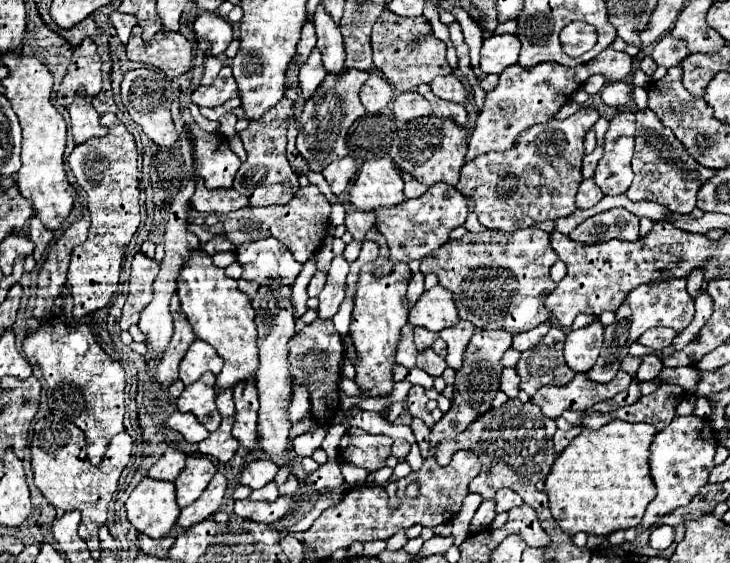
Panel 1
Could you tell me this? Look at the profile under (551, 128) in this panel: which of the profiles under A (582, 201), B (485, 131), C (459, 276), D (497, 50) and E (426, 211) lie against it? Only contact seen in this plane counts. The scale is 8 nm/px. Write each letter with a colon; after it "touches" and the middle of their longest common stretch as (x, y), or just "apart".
A: touches (575, 198)
B: touches (513, 143)
C: touches (507, 231)
D: apart
E: touches (459, 190)

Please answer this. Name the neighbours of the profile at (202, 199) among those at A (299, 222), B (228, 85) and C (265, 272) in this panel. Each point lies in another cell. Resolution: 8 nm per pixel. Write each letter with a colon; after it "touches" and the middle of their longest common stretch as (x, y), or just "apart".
A: touches (234, 210)
B: apart
C: apart

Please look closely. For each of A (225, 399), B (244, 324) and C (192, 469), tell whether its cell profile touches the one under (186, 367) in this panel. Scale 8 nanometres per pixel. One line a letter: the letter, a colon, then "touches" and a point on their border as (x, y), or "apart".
A: apart
B: touches (215, 352)
C: apart

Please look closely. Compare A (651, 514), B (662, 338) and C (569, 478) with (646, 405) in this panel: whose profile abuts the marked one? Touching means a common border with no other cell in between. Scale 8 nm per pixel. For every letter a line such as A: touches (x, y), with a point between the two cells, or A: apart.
A: touches (668, 424)
B: apart
C: touches (622, 420)

